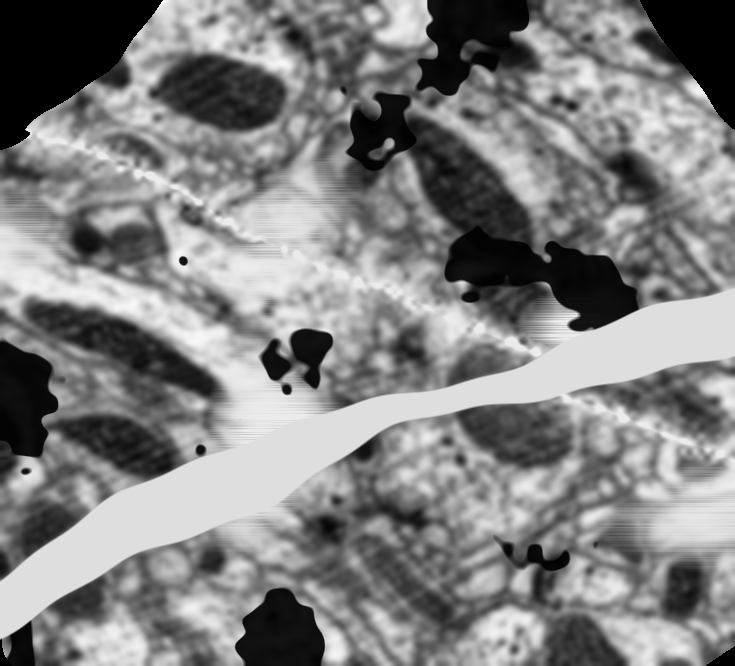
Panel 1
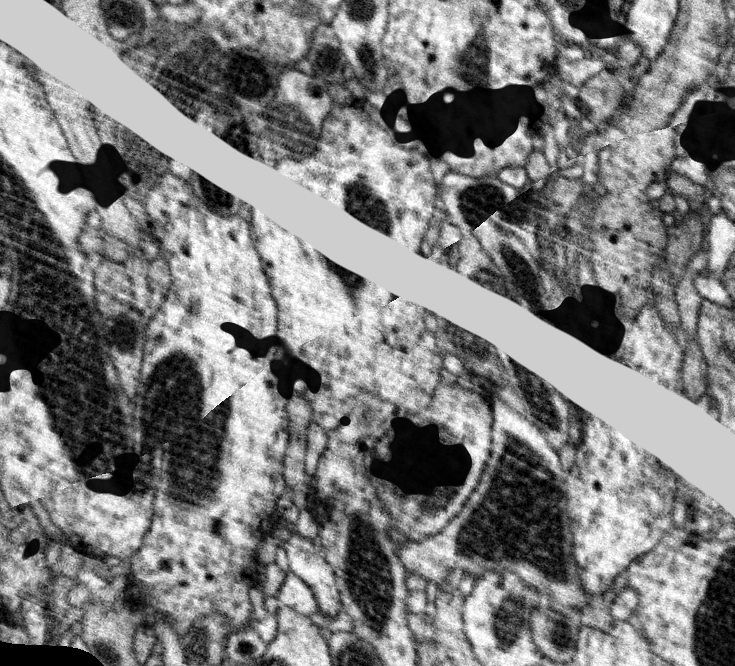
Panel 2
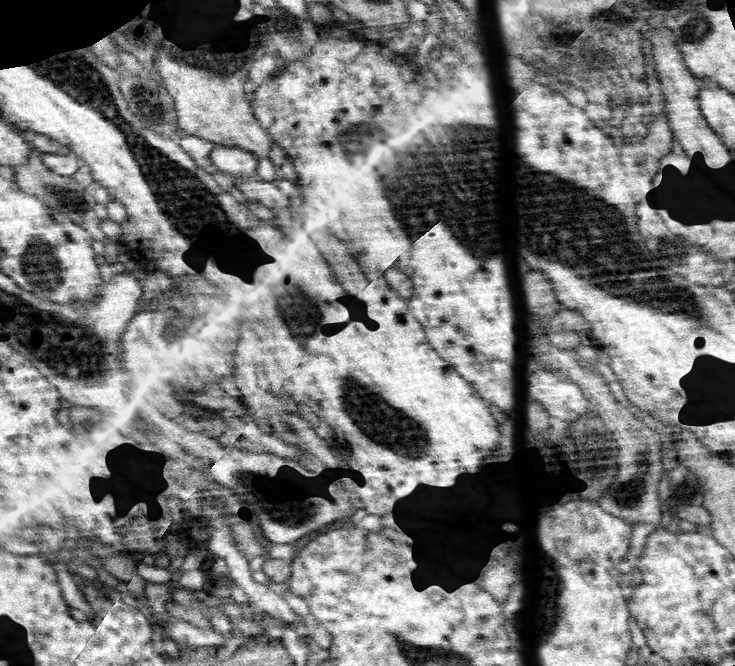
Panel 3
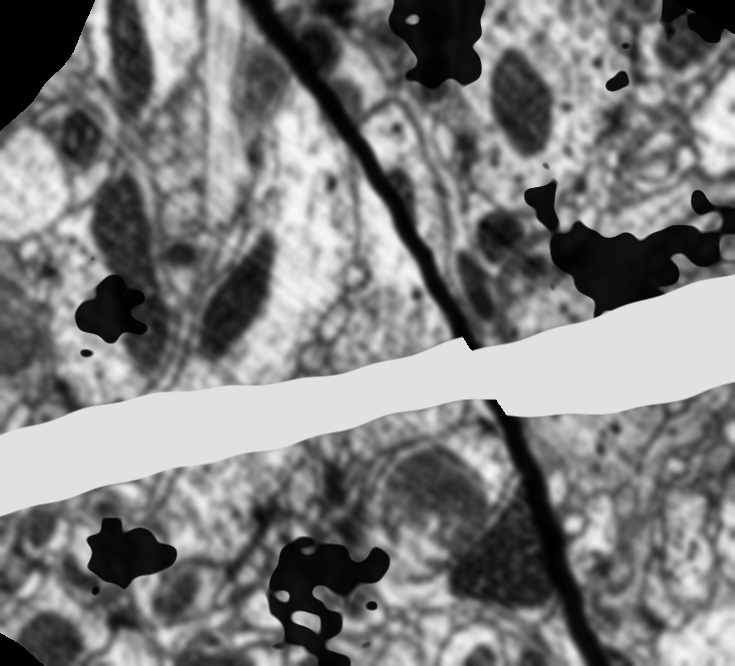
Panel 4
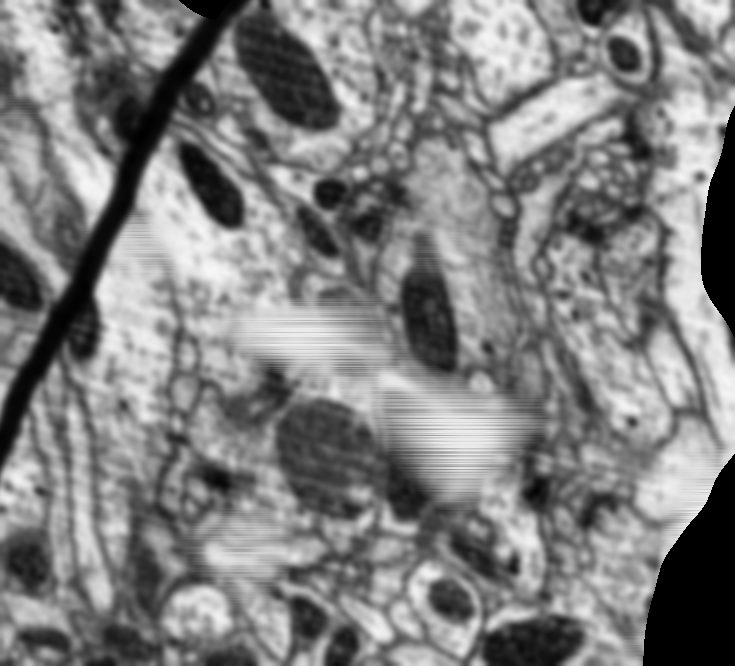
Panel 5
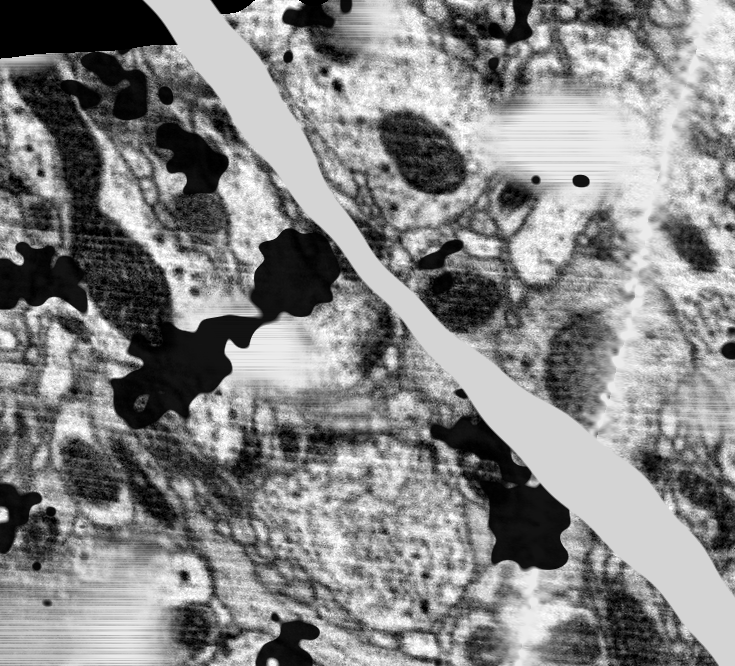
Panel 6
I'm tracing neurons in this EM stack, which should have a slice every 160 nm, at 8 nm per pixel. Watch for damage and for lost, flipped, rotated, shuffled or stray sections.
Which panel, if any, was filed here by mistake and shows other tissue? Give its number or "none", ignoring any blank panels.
none

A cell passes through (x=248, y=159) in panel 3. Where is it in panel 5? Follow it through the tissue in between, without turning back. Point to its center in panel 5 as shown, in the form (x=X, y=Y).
(x=198, y=610)

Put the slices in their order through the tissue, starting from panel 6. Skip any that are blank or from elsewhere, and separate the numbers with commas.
6, 1, 5, 4, 2, 3

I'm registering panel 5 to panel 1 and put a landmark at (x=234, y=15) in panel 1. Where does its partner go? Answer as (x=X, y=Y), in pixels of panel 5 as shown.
(x=346, y=31)

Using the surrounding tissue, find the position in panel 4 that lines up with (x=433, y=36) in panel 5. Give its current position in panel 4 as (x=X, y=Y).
(x=660, y=126)

